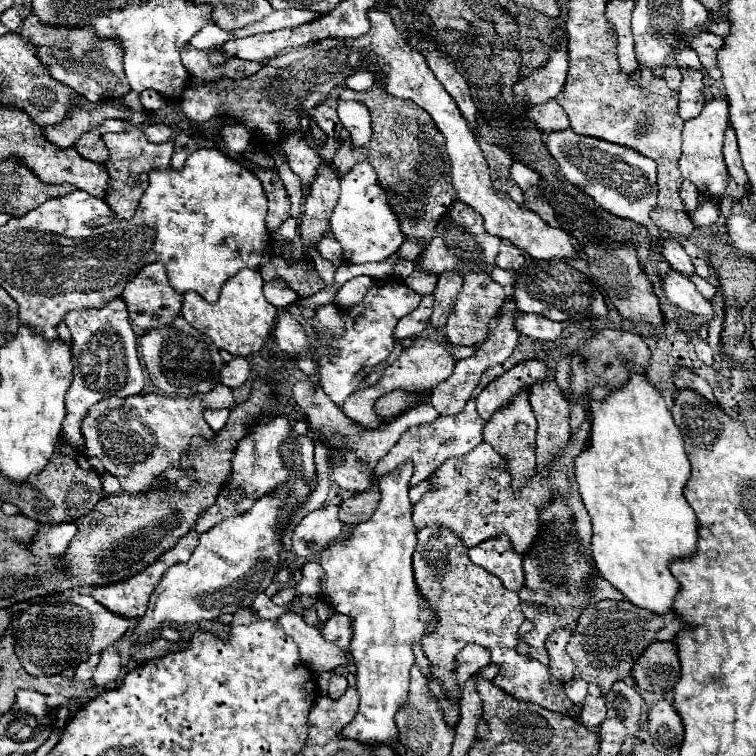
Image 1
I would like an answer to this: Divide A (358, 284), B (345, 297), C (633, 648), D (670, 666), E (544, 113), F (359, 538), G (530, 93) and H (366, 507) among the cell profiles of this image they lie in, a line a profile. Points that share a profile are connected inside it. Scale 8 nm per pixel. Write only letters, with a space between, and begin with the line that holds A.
A B
C
D
E
F
G
H

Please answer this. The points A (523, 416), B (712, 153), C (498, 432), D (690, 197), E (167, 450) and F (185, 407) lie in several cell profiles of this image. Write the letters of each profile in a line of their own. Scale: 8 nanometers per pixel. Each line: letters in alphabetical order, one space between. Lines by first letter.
A C
B
D
E F

